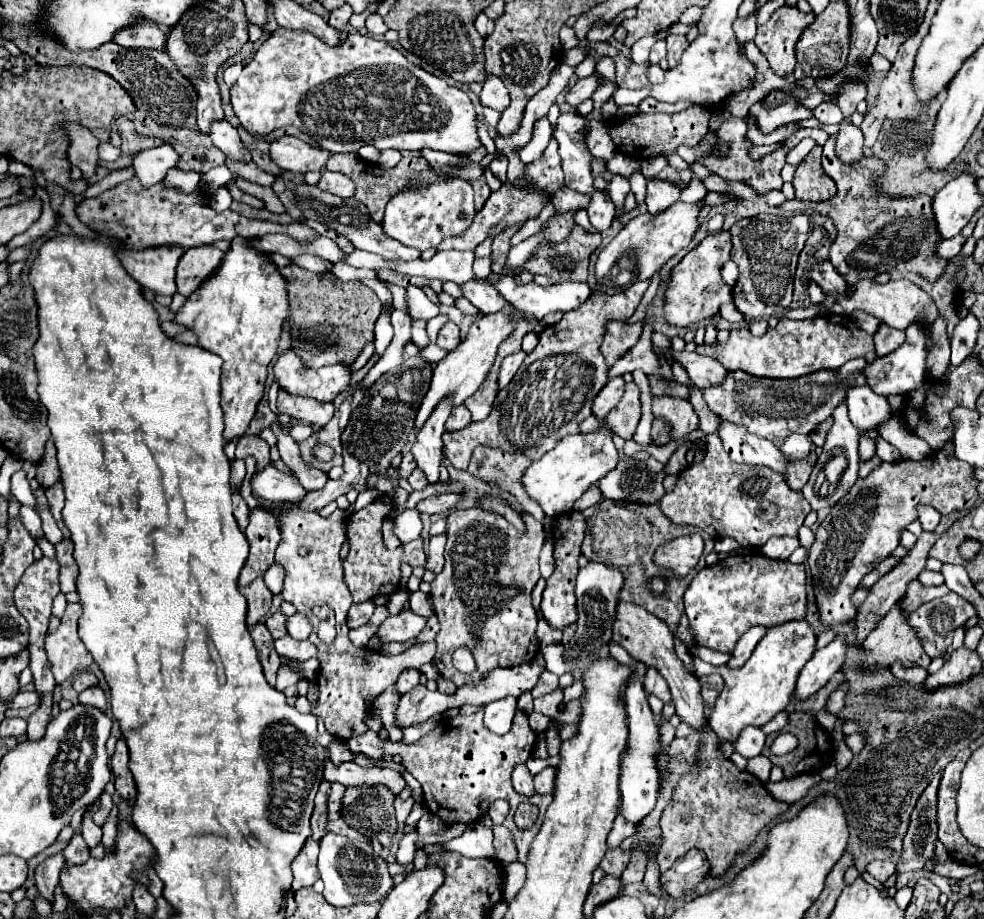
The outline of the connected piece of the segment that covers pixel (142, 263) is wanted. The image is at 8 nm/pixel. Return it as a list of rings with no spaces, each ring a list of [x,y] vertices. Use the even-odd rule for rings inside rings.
[[[123,250],[119,254],[125,270],[143,286],[151,288],[155,294],[173,296],[175,286],[175,268],[183,250]]]

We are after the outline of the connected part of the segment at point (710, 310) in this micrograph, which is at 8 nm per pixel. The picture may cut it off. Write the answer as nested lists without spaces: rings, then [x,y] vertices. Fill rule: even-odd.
[[[709,234],[697,248],[685,254],[685,258],[673,268],[669,284],[665,288],[665,320],[675,328],[687,328],[701,320],[719,316],[721,304],[733,302],[731,286],[721,278],[721,268],[731,260],[731,234]]]

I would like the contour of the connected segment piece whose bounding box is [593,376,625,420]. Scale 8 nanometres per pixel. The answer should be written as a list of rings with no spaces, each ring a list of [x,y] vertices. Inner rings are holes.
[[[621,376],[609,380],[603,386],[603,390],[597,394],[597,398],[593,402],[593,414],[597,416],[597,420],[603,420],[619,404],[623,392],[625,392],[625,380]]]

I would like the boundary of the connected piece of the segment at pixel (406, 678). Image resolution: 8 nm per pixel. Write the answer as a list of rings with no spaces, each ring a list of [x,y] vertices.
[[[415,668],[403,670],[399,674],[399,678],[397,678],[397,690],[399,690],[399,694],[405,694],[411,688],[415,688],[419,684],[419,678],[421,678],[421,672],[419,670],[415,670]]]

